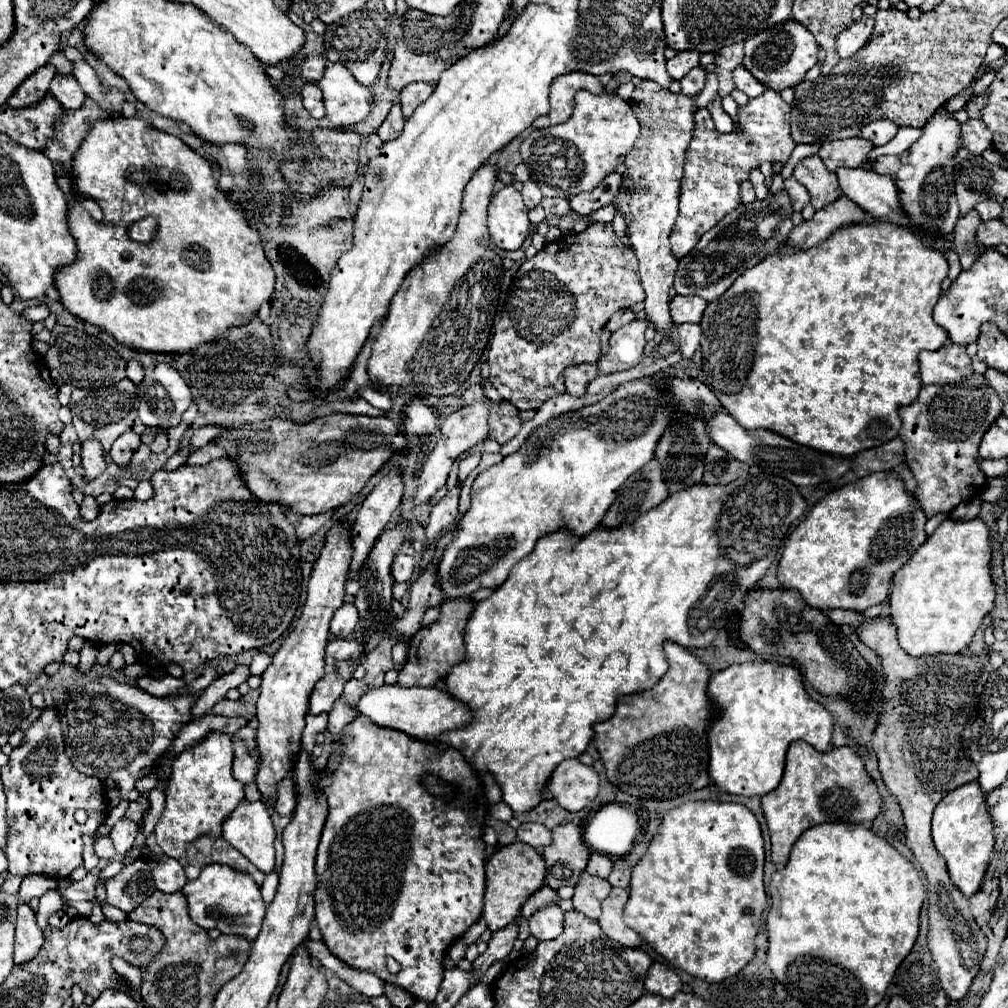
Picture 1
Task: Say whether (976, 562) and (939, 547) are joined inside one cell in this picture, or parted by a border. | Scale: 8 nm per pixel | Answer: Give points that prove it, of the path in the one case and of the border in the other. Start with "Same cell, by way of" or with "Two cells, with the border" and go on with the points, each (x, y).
Same cell, by way of (976, 561), (944, 558)

